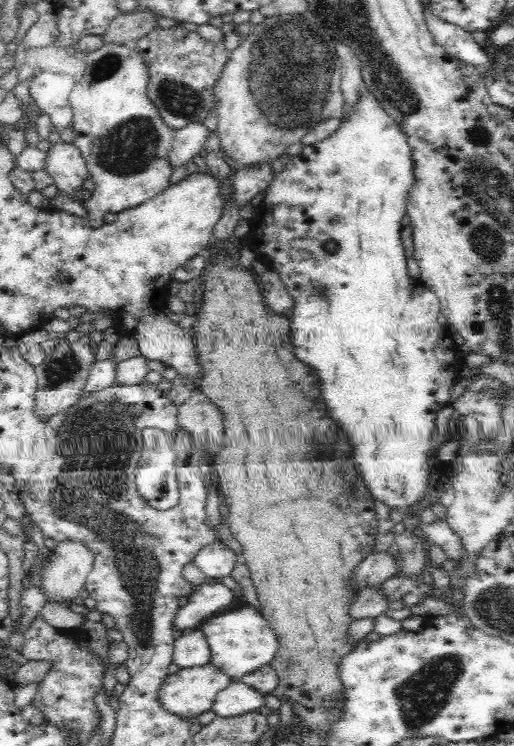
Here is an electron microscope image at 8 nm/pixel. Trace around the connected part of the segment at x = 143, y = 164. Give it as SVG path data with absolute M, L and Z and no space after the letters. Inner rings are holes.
M104 44L102 48L86 54L85 63L84 76L73 86L69 102L73 109L73 143L95 182L92 197L84 203L89 210L87 219L92 227L100 227L104 224L104 214L140 206L171 185L170 178L174 170L168 152L175 130L165 123L152 99L148 98L148 70L136 44L133 47L127 44Z

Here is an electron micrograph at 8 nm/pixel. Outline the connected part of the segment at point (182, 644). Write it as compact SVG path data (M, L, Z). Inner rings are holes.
M200 628L183 632L173 645L172 662L180 669L209 663L209 646Z

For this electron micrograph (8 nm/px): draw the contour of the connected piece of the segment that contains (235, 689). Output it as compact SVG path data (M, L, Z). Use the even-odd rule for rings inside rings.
M237 680L218 694L212 710L218 717L224 718L244 715L248 712L260 712L260 708L266 706L266 696L269 694L244 684L242 680Z

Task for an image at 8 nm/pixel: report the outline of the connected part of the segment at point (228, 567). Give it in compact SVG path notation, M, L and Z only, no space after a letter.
M221 540L213 542L200 550L194 562L208 578L224 578L236 568L242 558Z

